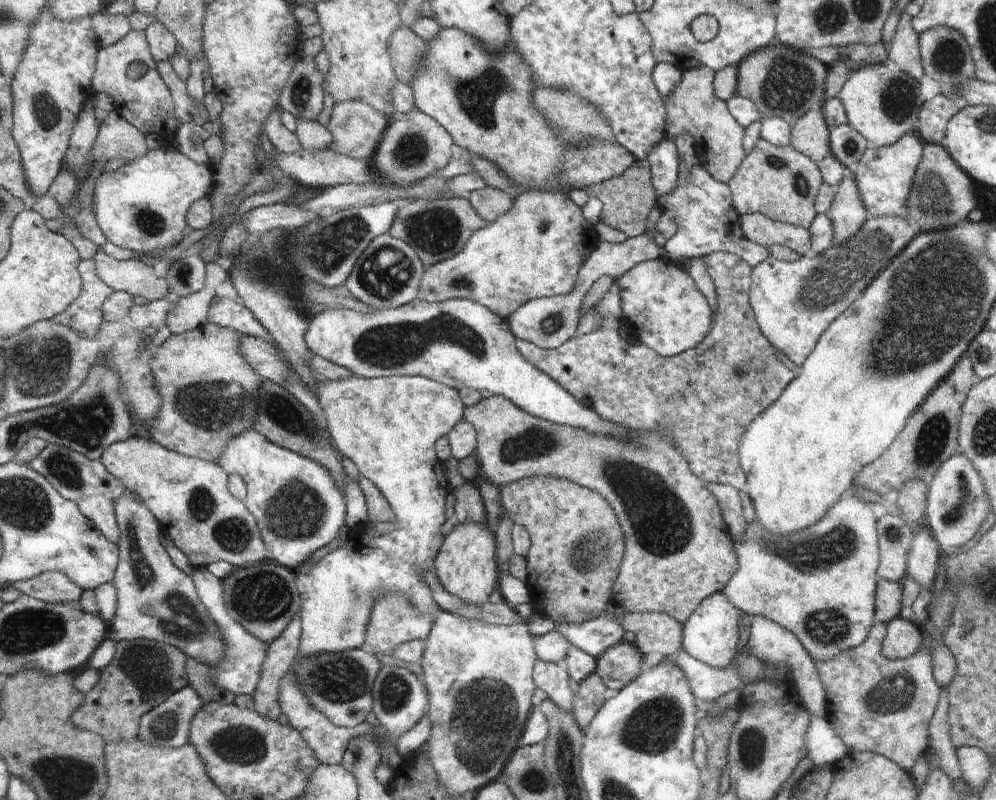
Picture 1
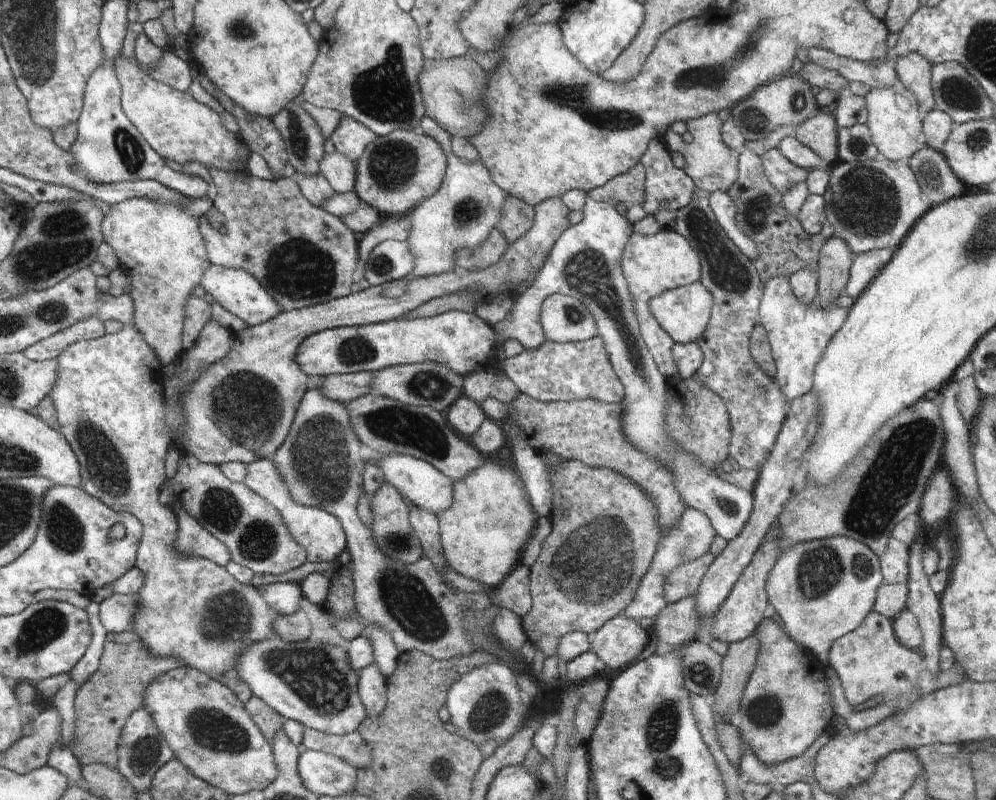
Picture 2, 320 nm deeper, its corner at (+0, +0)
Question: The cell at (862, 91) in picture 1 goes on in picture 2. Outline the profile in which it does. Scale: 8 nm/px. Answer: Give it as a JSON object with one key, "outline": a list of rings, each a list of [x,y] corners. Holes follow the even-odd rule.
{"outline":[[[898,81],[895,86],[882,86],[872,88],[864,96],[866,114],[868,114],[865,125],[867,126],[871,140],[879,155],[890,161],[908,162],[918,150],[925,145],[922,141],[922,122],[919,118],[919,106],[914,94]]]}

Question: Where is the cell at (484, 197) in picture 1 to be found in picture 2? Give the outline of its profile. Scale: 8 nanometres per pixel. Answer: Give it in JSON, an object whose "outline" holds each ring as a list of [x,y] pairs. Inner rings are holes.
{"outline":[[[509,195],[506,196],[506,200],[502,204],[500,220],[495,228],[502,232],[509,243],[512,243],[531,230],[534,220],[535,208]]]}

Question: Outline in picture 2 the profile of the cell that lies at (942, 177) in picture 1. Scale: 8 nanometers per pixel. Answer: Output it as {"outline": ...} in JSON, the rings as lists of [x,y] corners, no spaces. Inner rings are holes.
{"outline":[[[924,146],[909,159],[908,164],[931,207],[960,198],[965,191],[965,184],[950,169],[941,152],[934,148]]]}

